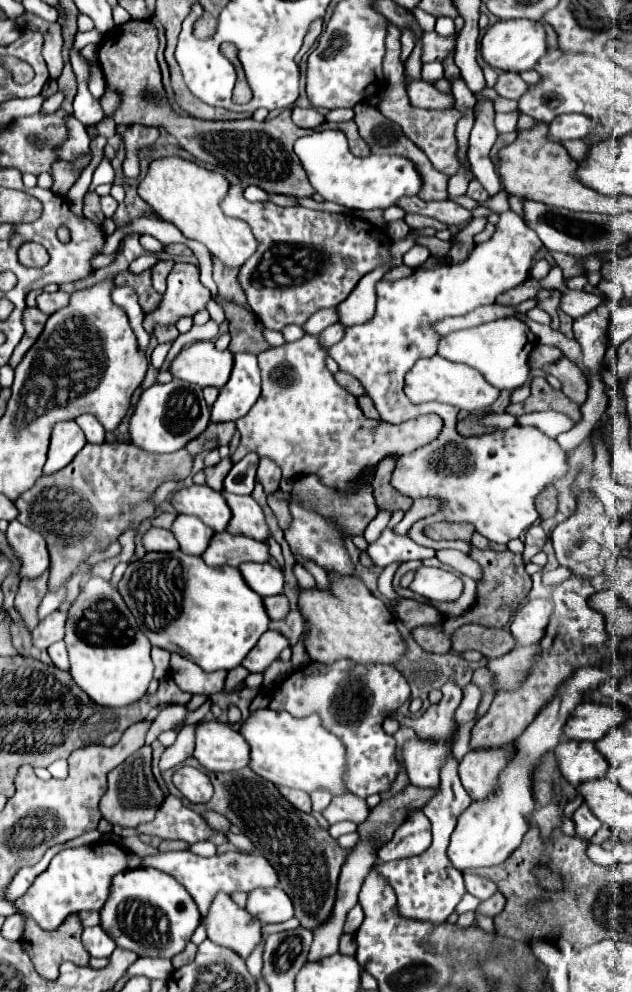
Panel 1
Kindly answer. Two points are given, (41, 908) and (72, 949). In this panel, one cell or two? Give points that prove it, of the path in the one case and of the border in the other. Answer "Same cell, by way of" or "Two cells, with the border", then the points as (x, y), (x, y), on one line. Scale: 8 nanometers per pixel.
Two cells, with the border (23, 914), (32, 916), (38, 923), (38, 926), (44, 930), (58, 931), (58, 928), (69, 915), (77, 913)

